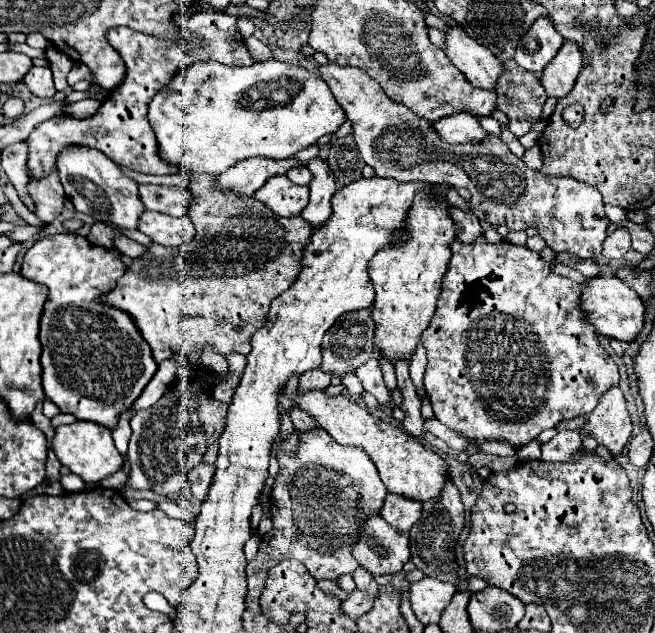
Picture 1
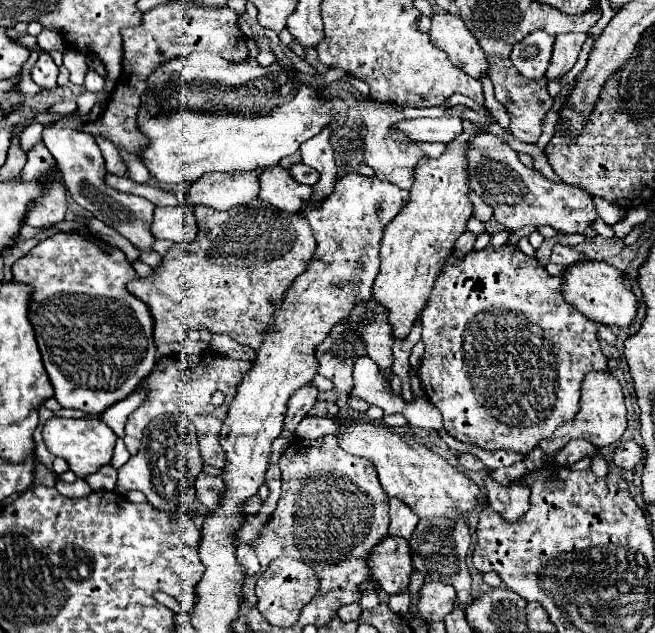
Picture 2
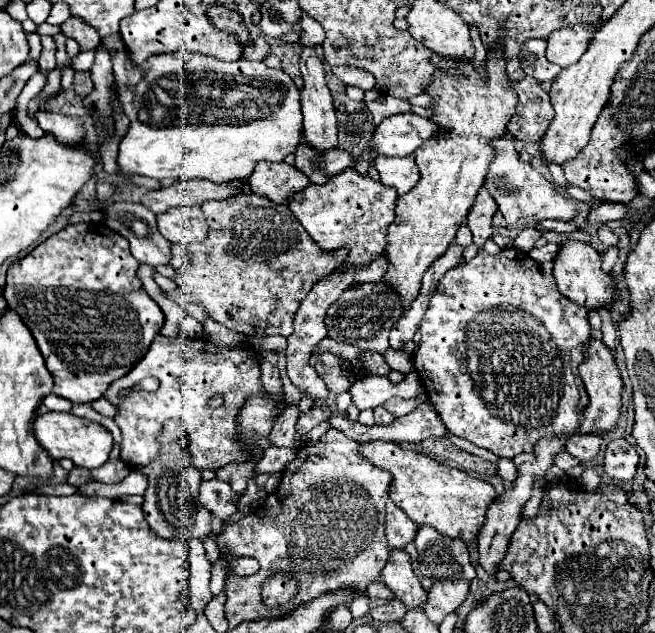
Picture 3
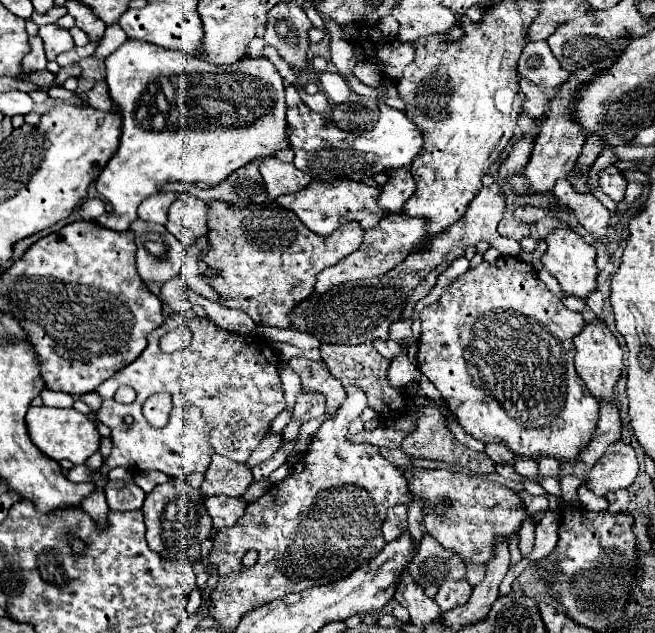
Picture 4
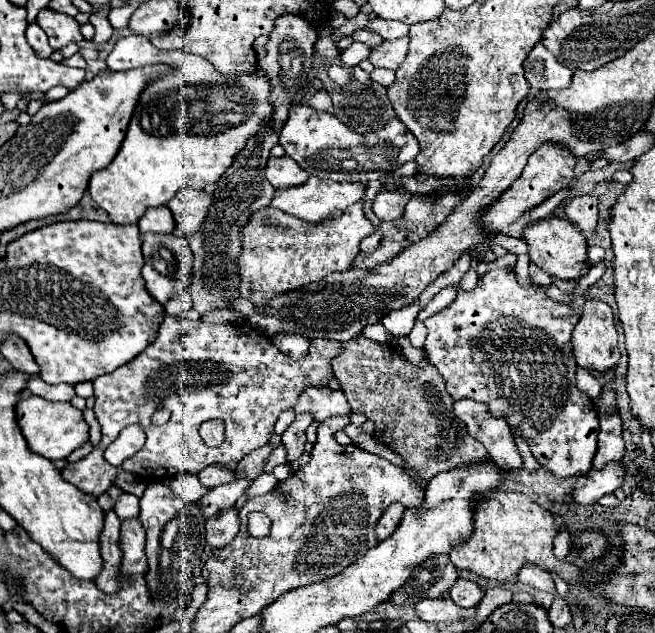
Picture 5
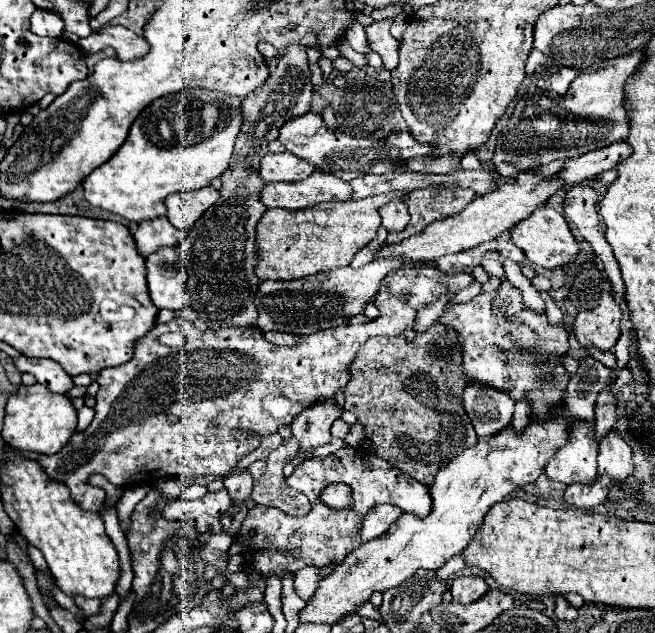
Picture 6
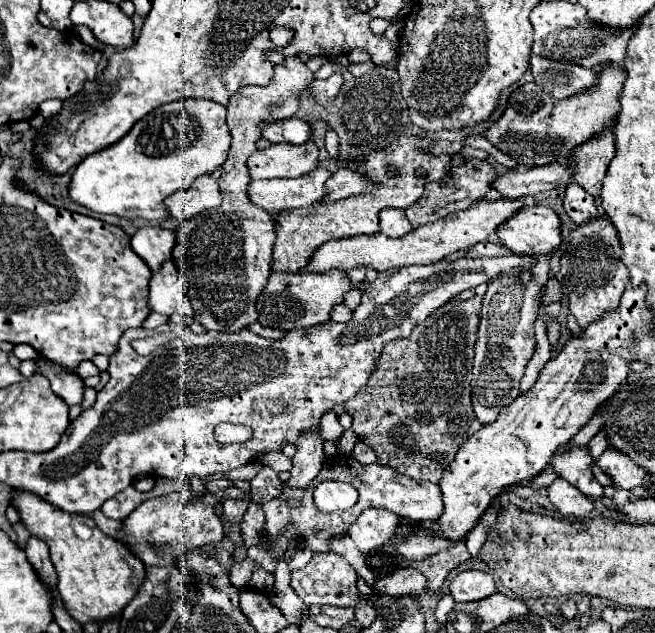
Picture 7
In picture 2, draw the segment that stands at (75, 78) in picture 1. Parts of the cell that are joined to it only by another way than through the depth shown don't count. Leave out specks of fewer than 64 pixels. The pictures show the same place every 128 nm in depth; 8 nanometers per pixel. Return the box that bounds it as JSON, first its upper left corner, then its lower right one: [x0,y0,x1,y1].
[84,68,104,90]

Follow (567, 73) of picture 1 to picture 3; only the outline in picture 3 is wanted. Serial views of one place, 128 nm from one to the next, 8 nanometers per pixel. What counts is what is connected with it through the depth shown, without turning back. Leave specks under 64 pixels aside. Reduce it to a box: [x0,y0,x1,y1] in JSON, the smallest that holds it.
[548,24,596,68]

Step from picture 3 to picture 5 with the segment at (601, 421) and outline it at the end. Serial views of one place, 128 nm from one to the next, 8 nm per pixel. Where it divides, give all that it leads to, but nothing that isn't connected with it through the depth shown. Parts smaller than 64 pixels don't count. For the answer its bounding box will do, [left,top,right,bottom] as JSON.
[572,300,620,372]

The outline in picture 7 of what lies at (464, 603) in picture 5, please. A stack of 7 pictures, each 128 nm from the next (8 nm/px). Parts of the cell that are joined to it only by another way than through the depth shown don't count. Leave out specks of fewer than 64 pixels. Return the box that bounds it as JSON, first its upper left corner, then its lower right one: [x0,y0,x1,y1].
[450,570,496,602]

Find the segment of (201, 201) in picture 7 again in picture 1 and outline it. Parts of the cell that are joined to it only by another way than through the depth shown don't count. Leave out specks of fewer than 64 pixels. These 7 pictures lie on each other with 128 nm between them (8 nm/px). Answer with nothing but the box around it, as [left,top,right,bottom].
[138,212,194,248]

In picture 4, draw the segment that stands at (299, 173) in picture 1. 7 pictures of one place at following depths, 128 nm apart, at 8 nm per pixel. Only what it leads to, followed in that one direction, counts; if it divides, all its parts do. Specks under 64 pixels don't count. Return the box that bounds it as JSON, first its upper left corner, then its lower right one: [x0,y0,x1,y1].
[286,84,422,182]

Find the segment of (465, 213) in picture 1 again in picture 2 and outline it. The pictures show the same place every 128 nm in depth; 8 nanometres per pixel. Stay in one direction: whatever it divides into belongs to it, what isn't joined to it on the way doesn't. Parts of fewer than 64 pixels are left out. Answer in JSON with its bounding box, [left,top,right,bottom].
[450,232,476,260]

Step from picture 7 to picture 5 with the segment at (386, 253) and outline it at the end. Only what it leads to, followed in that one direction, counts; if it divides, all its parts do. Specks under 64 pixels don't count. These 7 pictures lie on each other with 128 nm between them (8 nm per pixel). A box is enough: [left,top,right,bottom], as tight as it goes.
[482,144,576,232]

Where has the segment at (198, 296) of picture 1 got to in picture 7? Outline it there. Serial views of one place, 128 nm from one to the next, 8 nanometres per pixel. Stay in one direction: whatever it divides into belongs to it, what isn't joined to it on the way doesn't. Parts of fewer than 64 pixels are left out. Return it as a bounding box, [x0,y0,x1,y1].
[272,136,450,272]

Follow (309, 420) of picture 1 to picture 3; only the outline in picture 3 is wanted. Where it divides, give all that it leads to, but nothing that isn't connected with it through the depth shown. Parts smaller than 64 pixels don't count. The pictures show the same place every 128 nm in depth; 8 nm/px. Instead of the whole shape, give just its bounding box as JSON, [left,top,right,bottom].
[328,398,446,442]

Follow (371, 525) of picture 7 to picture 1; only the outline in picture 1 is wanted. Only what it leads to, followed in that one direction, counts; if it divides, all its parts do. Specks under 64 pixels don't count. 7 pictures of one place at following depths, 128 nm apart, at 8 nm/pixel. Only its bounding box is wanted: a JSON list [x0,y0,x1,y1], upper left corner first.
[380,494,422,532]

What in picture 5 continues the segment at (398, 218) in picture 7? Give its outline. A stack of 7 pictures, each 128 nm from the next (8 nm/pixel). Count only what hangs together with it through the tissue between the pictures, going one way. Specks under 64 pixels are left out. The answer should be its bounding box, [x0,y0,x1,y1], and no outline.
[374,188,412,220]

